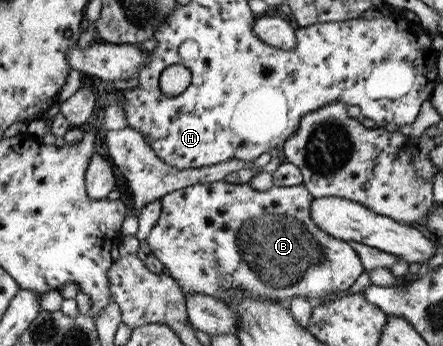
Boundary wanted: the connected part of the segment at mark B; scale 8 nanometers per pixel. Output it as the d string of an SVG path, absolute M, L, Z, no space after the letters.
M222 180L179 188L159 199L158 219L145 241L151 254L163 264L164 272L177 282L184 297L188 293L211 296L228 308L232 308L233 298L240 293L288 303L292 296L303 296L308 300L346 291L364 272L359 256L346 241L322 232L310 221L309 204L313 196L302 184L272 185L268 190L258 192L248 183Z

